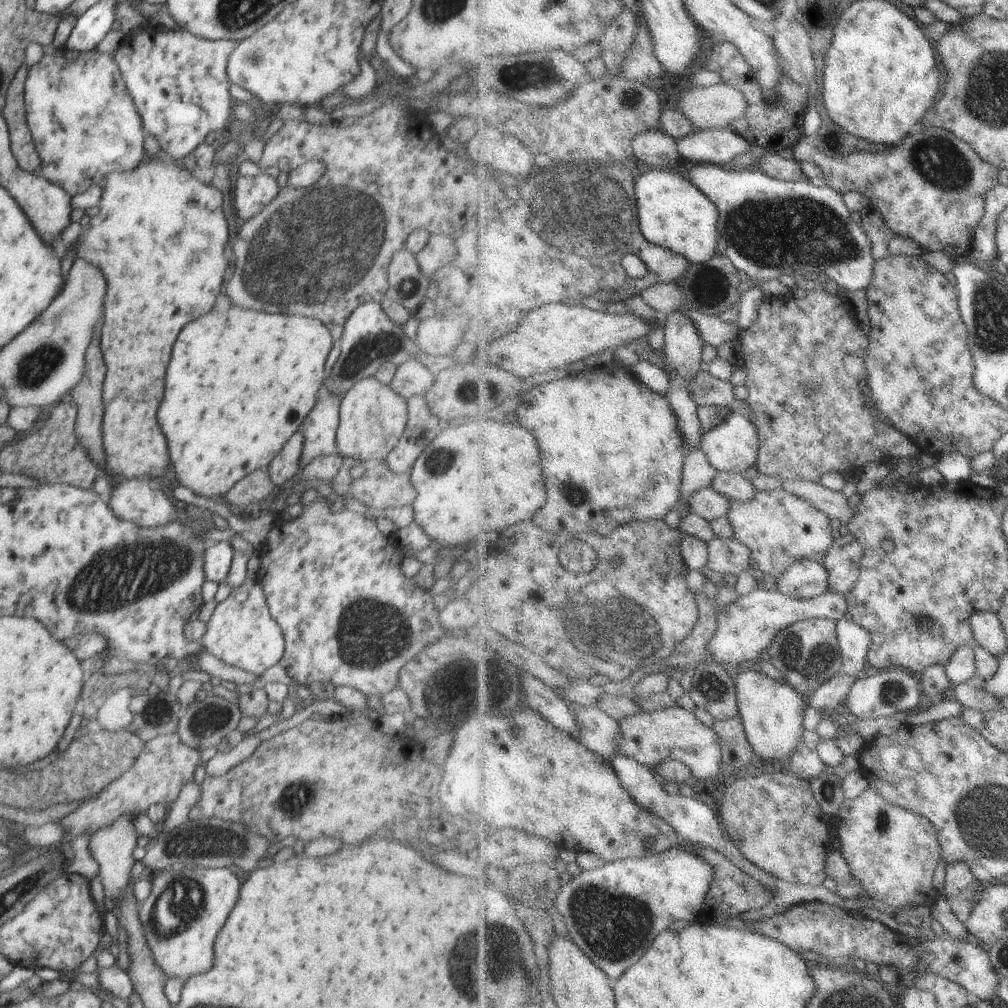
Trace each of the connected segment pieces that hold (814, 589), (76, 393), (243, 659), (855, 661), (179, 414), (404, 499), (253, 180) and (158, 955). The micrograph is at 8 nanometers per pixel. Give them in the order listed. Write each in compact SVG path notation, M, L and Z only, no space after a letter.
M800 559L778 578L778 590L795 599L815 599L830 590L829 576L824 563Z
M94 338L90 348L87 348L85 354L85 367L80 380L68 392L68 397L72 398L77 404L77 419L75 420L75 433L80 444L86 452L94 459L99 468L106 467L104 462L103 434L102 434L102 416L104 416L104 402L102 402L102 384L104 384L104 372L106 364L102 360L100 352L100 340Z
M246 580L238 588L233 588L229 596L218 603L206 621L207 630L200 642L218 660L233 667L261 675L267 668L279 663L285 651L285 638L280 625L272 618L263 588L256 580Z
M842 619L839 621L839 639L843 648L842 656L845 658L842 672L858 679L866 668L866 662L869 662L873 634L854 619Z
M238 306L228 310L212 310L186 324L172 350L172 360L166 374L166 402L158 408L160 430L168 430L164 436L170 436L166 436L166 440L172 466L176 464L174 472L178 482L198 496L214 498L226 494L233 485L257 468L266 469L314 408L316 394L326 379L324 363L333 347L332 342L330 328L316 317L266 314Z
M385 461L368 468L365 476L352 480L343 497L354 498L368 508L387 509L410 506L416 495L410 476L392 472Z
M262 170L256 176L239 173L234 186L234 208L245 221L256 216L268 203L278 196L278 181Z
M184 867L173 871L164 869L150 874L152 889L149 896L139 904L139 919L145 932L147 945L150 947L156 966L167 978L173 977L186 982L191 976L208 972L214 964L214 940L224 926L228 914L237 901L240 882L229 868L222 867Z

